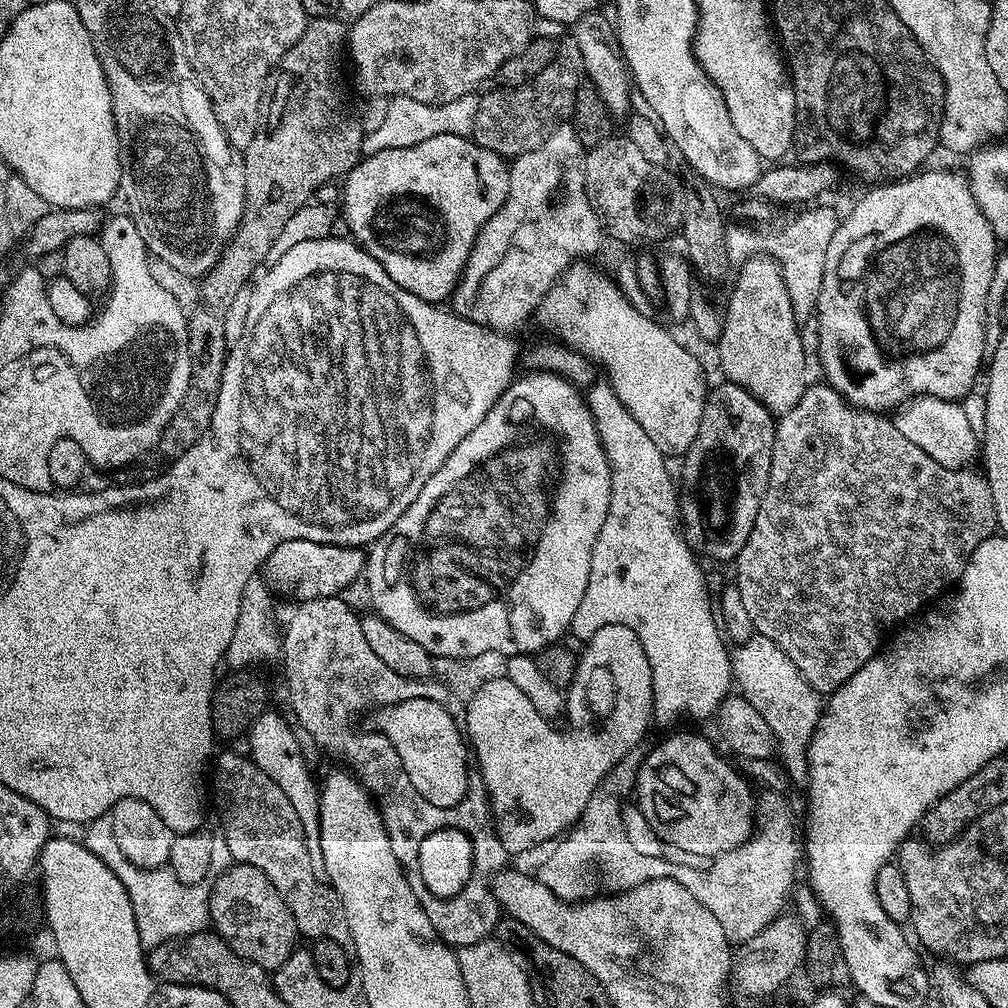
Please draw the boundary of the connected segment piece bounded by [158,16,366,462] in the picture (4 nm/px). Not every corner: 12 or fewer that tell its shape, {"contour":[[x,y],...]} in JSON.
{"contour":[[309,19],[264,84],[244,213],[188,316],[165,461],[214,418],[228,315],[323,184],[362,159],[346,24]]}

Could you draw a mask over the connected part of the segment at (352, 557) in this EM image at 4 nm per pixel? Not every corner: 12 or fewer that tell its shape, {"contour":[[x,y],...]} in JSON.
{"contour":[[350,544],[274,546],[262,575],[292,602],[339,596],[366,572]]}

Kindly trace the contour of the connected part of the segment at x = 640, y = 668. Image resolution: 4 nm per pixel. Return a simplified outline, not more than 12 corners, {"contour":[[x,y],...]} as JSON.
{"contour":[[602,626],[552,728],[506,678],[466,722],[507,852],[563,837],[645,739],[640,635]]}

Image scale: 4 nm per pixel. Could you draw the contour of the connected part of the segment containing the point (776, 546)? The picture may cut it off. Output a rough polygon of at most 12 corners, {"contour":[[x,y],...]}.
{"contour":[[813,383],[734,561],[831,694],[959,581],[990,486]]}

